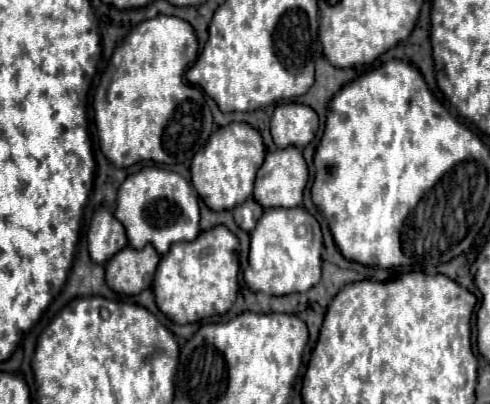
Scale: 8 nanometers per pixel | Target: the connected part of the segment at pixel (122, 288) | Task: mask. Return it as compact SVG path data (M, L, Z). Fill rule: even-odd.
M127 245L105 263L107 285L117 293L137 295L153 285L153 273L159 259L161 255L153 245L145 245L143 249Z

